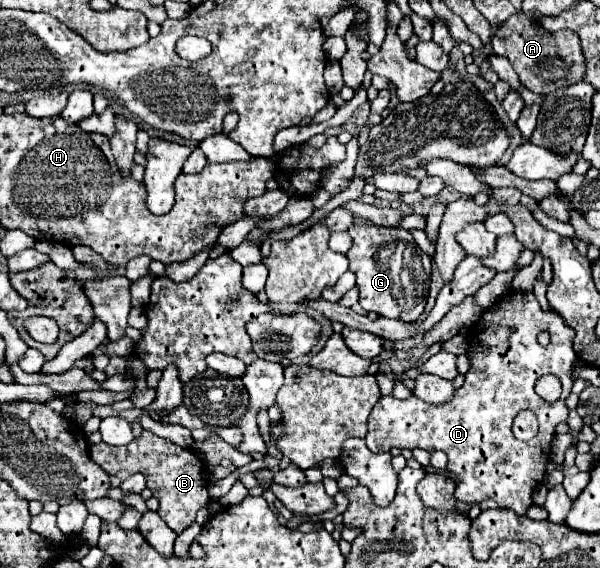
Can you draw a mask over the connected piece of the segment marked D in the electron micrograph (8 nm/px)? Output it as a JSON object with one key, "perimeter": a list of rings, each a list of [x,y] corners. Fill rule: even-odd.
{"perimeter":[[[511,290],[511,294],[505,294],[497,306],[485,310],[481,320],[469,328],[467,356],[471,368],[465,374],[465,384],[455,392],[455,400],[451,400],[451,404],[433,406],[423,404],[417,396],[409,400],[381,396],[367,420],[367,448],[371,452],[389,452],[393,448],[441,450],[449,458],[447,470],[461,482],[455,488],[457,500],[471,504],[495,500],[499,508],[523,516],[533,504],[533,490],[545,480],[555,426],[569,416],[565,400],[571,394],[571,370],[577,358],[573,338],[575,330],[569,328],[557,312],[543,312],[533,292]],[[541,330],[551,334],[549,346],[537,344]],[[545,374],[557,376],[563,384],[557,402],[547,402],[535,394],[535,382]],[[523,408],[533,410],[539,420],[539,434],[529,442],[517,440],[511,432],[511,422]]]}

